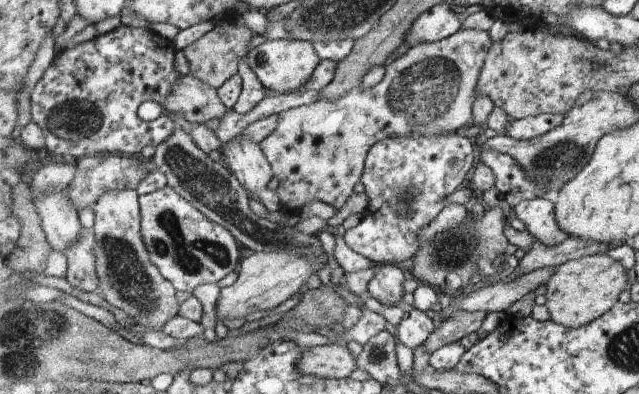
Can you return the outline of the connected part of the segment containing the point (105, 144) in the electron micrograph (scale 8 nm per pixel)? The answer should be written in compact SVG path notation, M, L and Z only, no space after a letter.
M124 25L119 26L117 29L107 34L98 35L92 40L77 43L77 45L74 45L73 47L67 47L67 49L55 55L54 61L45 70L44 75L32 91L30 96L31 110L26 114L26 117L35 123L38 123L39 127L44 129L46 135L46 150L51 155L72 158L75 160L105 152L127 153L127 155L138 157L145 147L157 147L158 145L165 143L165 141L175 133L177 125L173 123L169 117L165 116L165 112L156 120L147 122L139 117L137 111L139 111L139 105L141 105L143 101L155 101L163 106L165 105L165 101L167 101L167 97L172 95L173 87L181 77L177 72L177 69L175 69L176 50L172 40L161 37L159 33L155 33L149 27L129 27Z

